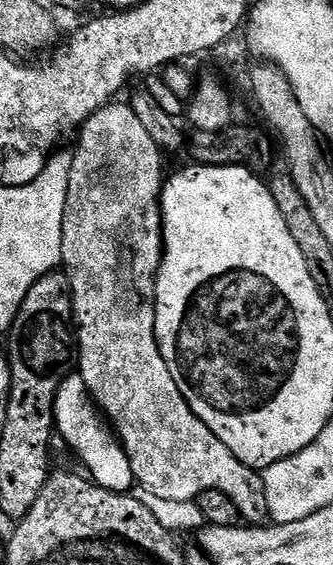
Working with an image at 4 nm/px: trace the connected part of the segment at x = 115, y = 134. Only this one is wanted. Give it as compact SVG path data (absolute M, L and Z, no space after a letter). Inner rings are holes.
M114 100L109 105L97 110L80 127L81 135L77 138L77 150L72 151L73 163L71 164L71 176L67 184L67 204L63 212L63 248L61 249L61 266L63 273L69 277L69 292L73 295L73 320L75 327L75 362L79 367L79 373L87 384L89 394L97 403L102 415L113 427L118 438L121 439L121 446L127 452L127 460L131 460L131 472L133 481L141 490L154 494L159 500L169 501L194 501L203 492L208 490L218 490L223 492L239 508L242 519L249 524L261 524L269 518L267 508L267 496L265 495L265 480L258 471L252 470L247 464L243 464L191 412L183 392L179 392L179 384L175 384L175 379L167 368L163 356L159 352L159 344L155 336L155 308L157 307L157 273L161 267L161 256L165 253L165 241L161 235L161 188L163 185L163 174L161 178L161 157L163 151L160 146L151 140L151 135L147 128L143 128L143 123L139 121L139 116L135 116L132 105L121 103L121 100Z

